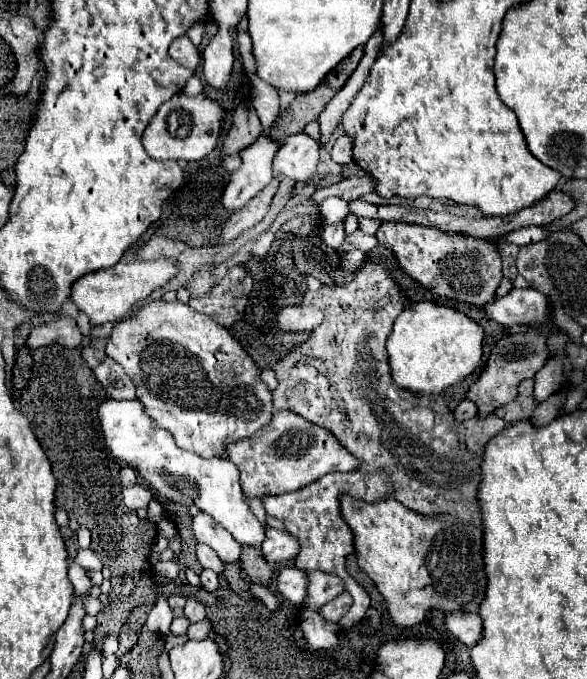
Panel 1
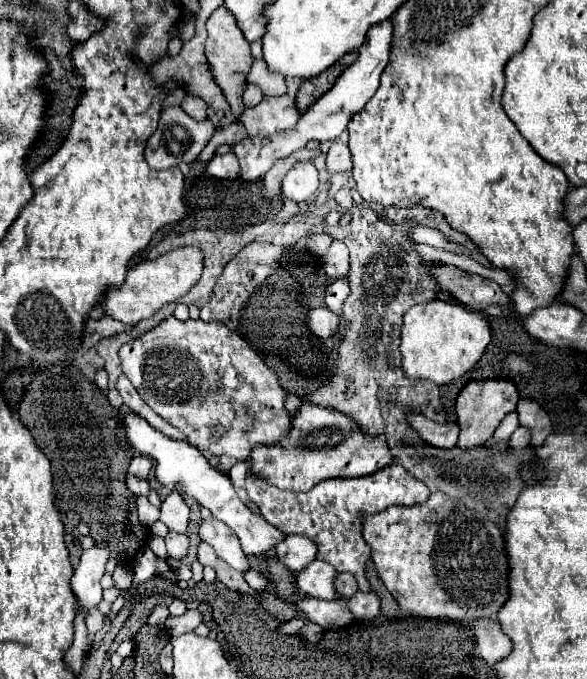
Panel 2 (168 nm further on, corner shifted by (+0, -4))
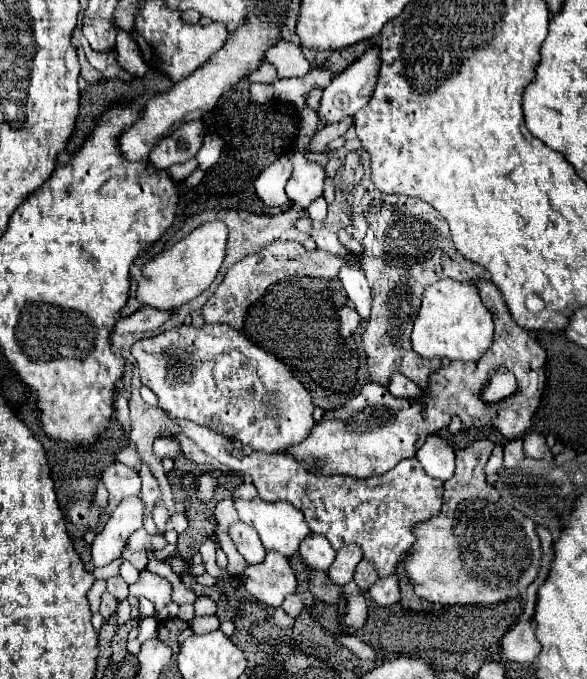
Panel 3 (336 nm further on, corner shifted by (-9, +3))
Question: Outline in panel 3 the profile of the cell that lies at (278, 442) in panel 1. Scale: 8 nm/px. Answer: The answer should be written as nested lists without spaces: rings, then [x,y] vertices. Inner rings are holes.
[[[478,280],[476,286],[480,290],[484,306],[492,312],[496,324],[496,340],[478,362],[460,362],[460,370],[446,368],[446,374],[432,374],[428,388],[416,400],[396,398],[382,384],[366,384],[362,392],[346,406],[324,412],[322,422],[314,426],[312,434],[302,444],[290,448],[288,454],[292,454],[296,460],[302,460],[304,464],[322,462],[322,472],[326,474],[332,472],[370,478],[386,474],[404,458],[414,458],[418,452],[418,440],[422,448],[428,436],[448,428],[452,416],[458,416],[462,420],[464,430],[492,426],[508,440],[522,438],[532,426],[544,392],[546,350],[524,328],[516,326],[498,288],[492,282]],[[500,366],[504,366],[518,378],[518,392],[498,404],[484,404],[480,394],[486,386],[488,372]]]

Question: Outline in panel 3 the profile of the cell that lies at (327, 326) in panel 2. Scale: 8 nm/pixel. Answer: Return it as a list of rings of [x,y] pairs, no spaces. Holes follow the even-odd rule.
[[[344,306],[344,308],[340,308],[338,314],[340,314],[340,324],[342,324],[342,336],[346,336],[346,338],[352,336],[360,326],[358,312],[354,308],[350,308],[350,306]]]

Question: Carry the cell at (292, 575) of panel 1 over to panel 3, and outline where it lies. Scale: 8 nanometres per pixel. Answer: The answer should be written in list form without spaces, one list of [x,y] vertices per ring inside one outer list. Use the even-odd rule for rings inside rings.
[[[348,544],[346,548],[340,548],[334,564],[328,570],[330,580],[334,584],[340,584],[340,586],[348,584],[352,580],[354,570],[356,570],[360,560],[362,560],[362,550],[358,548],[358,544]]]

